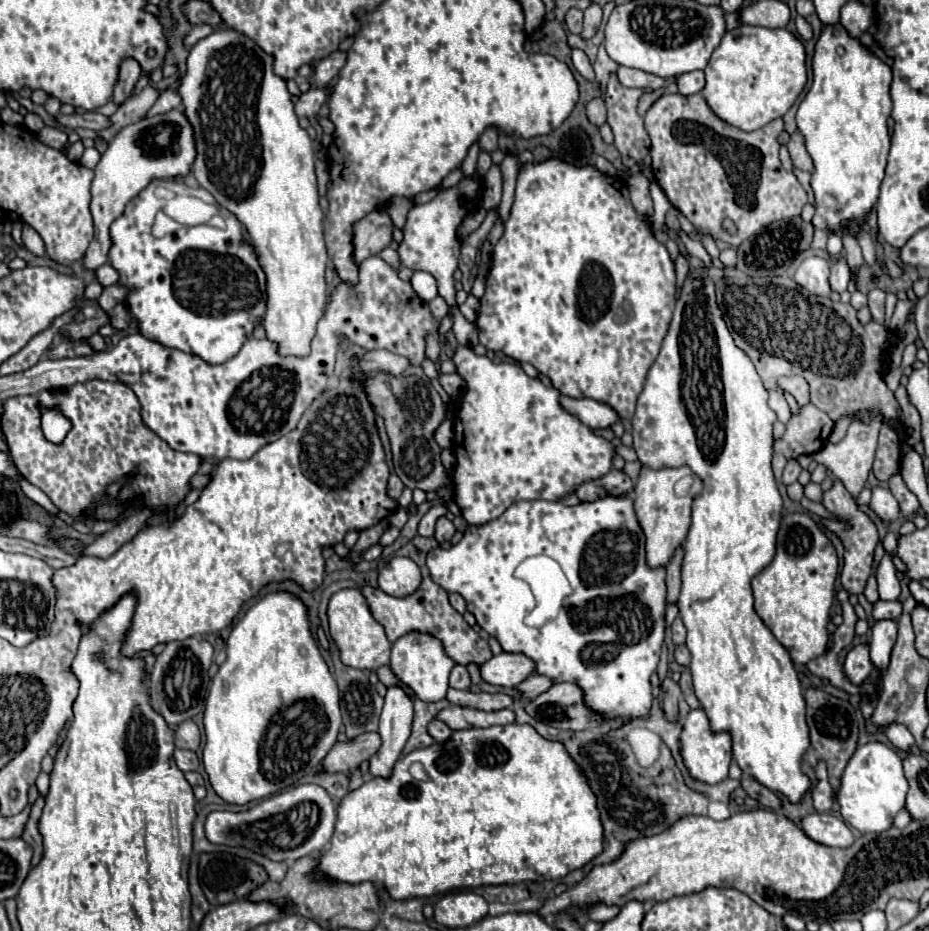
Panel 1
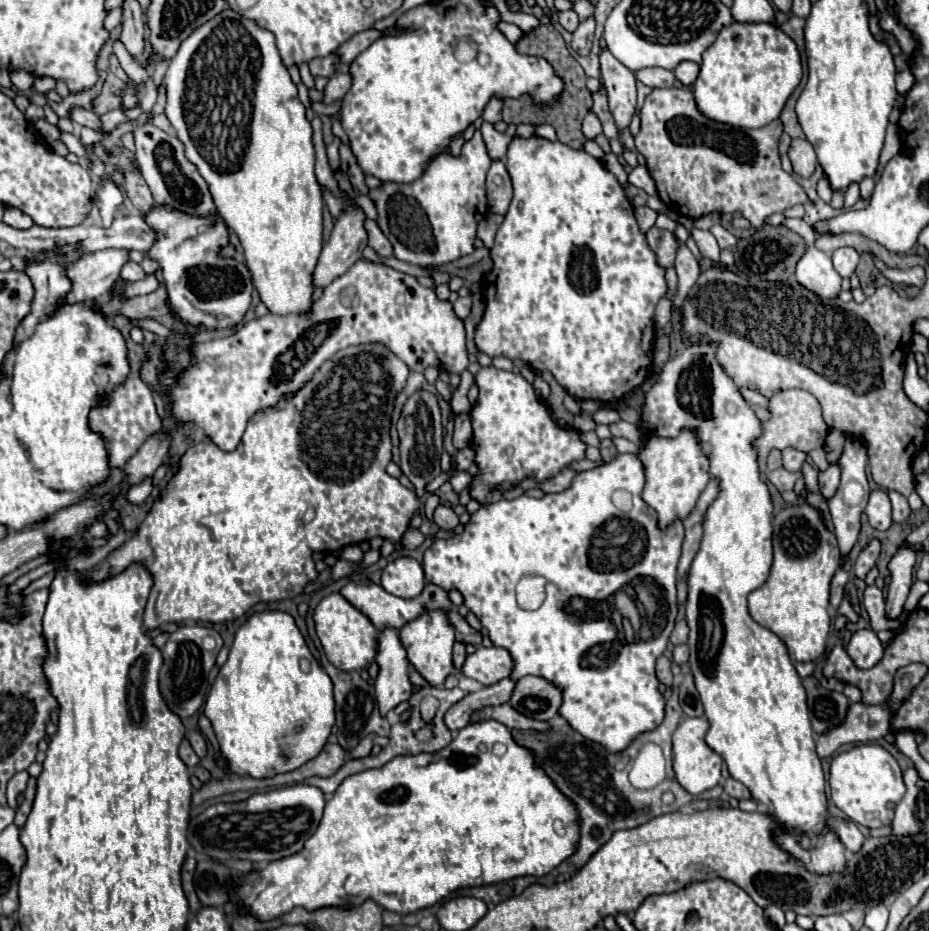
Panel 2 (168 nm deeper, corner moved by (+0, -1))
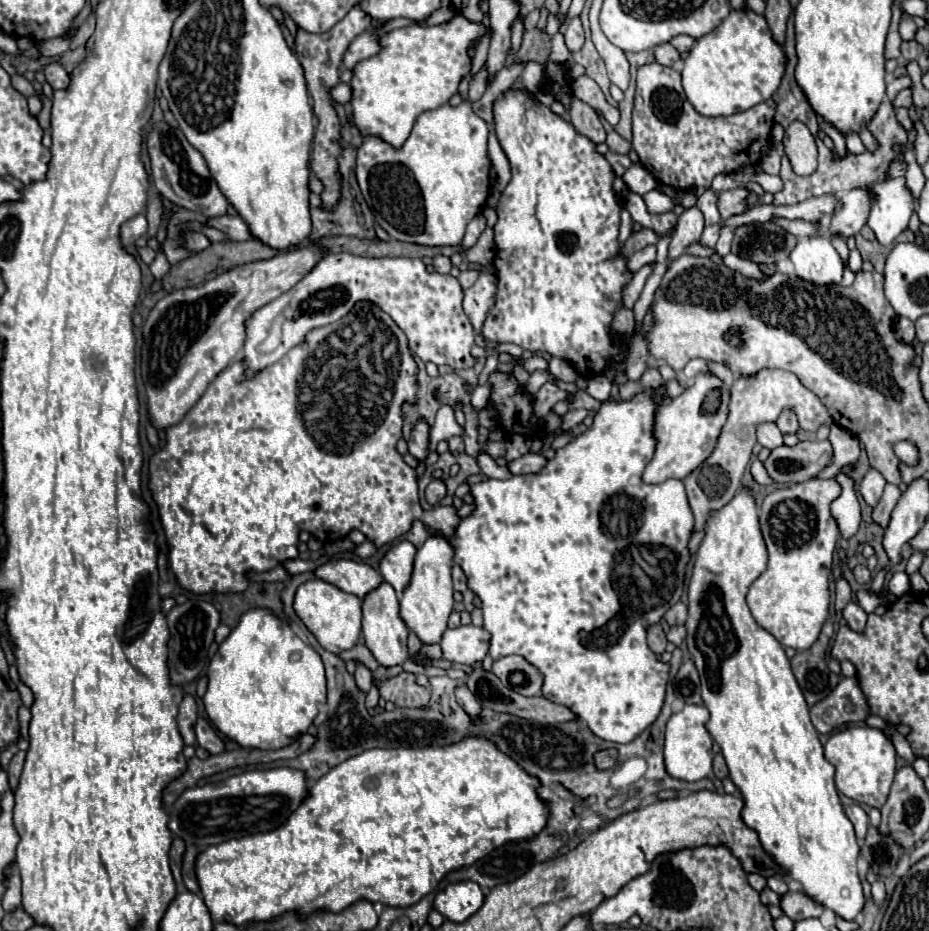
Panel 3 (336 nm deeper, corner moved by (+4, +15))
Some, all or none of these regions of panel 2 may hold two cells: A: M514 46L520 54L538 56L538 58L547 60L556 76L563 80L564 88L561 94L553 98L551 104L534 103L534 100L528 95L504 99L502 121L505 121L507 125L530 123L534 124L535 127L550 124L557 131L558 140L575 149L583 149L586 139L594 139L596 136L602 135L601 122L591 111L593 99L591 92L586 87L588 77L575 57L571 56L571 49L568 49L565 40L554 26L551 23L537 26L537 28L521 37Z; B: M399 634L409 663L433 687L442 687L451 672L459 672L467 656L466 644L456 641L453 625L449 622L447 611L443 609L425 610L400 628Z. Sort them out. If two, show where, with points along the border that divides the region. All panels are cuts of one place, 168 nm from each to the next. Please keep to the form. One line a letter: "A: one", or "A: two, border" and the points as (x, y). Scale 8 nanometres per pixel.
A: two, border (590, 110), (582, 119), (580, 127), (580, 131), (585, 139)
B: two, border (455, 640), (451, 650), (451, 660), (455, 669)

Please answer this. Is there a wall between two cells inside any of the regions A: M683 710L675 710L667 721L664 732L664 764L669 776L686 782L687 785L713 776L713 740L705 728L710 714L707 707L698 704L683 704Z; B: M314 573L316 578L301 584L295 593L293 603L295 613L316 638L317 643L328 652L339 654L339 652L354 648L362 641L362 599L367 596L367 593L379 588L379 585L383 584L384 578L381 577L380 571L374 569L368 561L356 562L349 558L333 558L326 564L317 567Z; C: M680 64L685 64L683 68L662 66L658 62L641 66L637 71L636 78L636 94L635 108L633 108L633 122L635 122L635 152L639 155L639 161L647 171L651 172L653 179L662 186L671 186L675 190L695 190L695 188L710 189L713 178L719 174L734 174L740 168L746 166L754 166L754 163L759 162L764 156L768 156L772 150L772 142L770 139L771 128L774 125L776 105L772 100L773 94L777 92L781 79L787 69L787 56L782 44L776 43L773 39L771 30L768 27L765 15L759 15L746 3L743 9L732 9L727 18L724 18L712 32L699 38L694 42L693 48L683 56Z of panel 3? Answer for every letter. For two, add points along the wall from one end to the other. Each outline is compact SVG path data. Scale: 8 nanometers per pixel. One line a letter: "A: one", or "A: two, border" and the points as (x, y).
A: one
B: two, border (316, 578), (329, 581), (361, 599)
C: two, border (680, 70), (686, 99), (703, 115), (728, 115), (771, 99)

